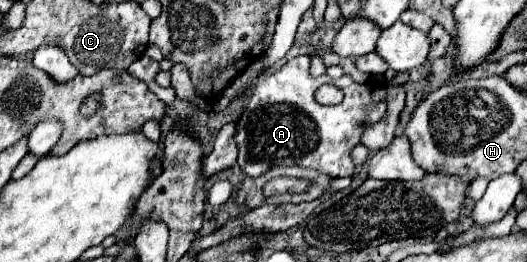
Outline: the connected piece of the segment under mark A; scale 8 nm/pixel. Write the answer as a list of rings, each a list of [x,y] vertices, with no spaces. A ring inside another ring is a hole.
[[[308,56],[290,58],[280,70],[268,74],[252,88],[248,106],[236,122],[238,166],[248,176],[262,176],[272,166],[314,168],[334,178],[354,174],[350,150],[360,142],[360,134],[366,126],[382,120],[386,112],[386,92],[384,88],[356,84],[348,80],[348,76],[342,76],[338,78],[338,88],[344,90],[344,100],[338,106],[322,106],[314,100],[314,92],[320,84],[332,82],[326,74],[312,78],[308,74],[308,66]]]

